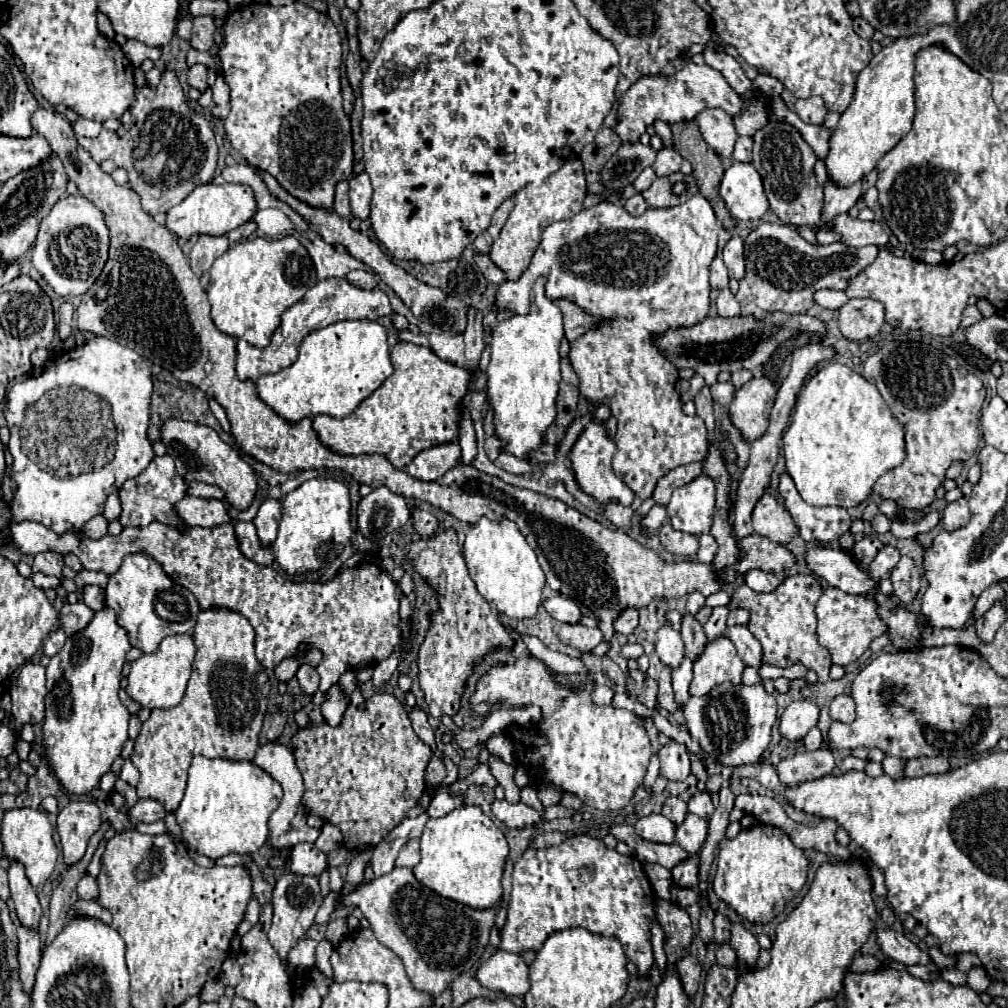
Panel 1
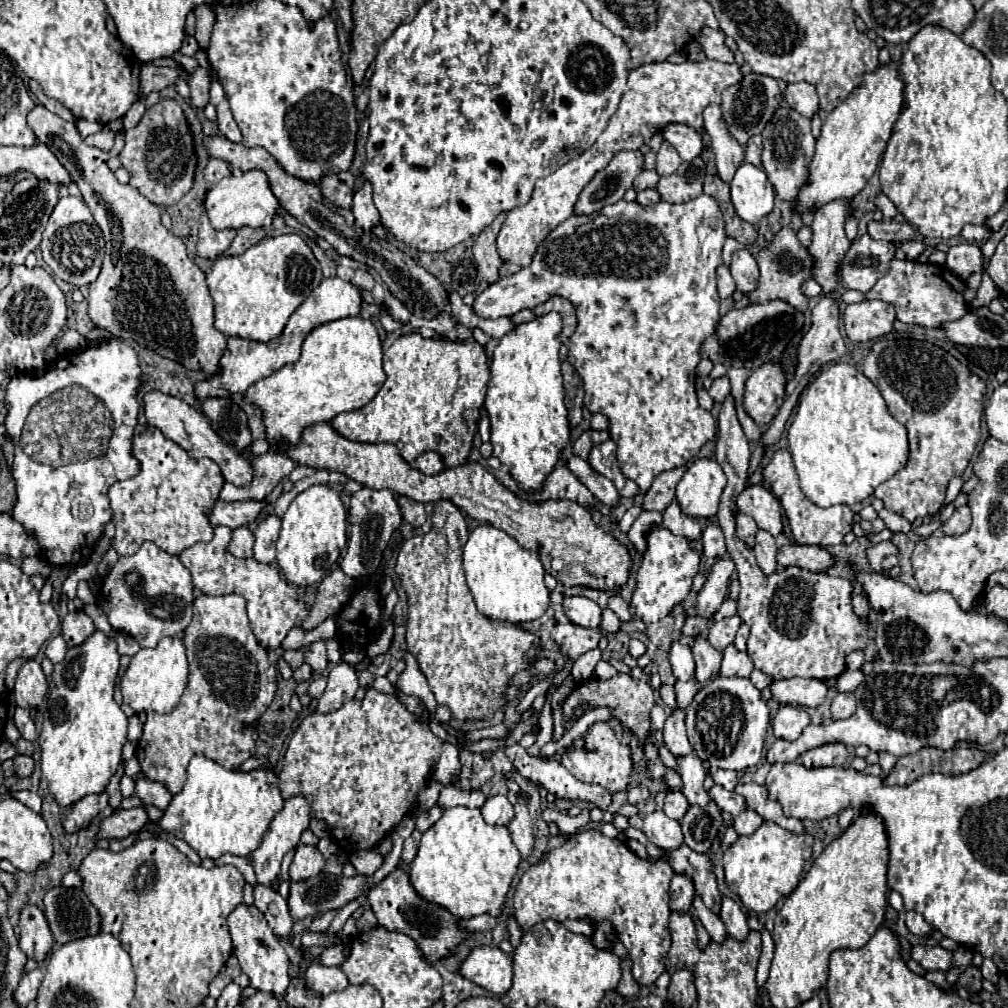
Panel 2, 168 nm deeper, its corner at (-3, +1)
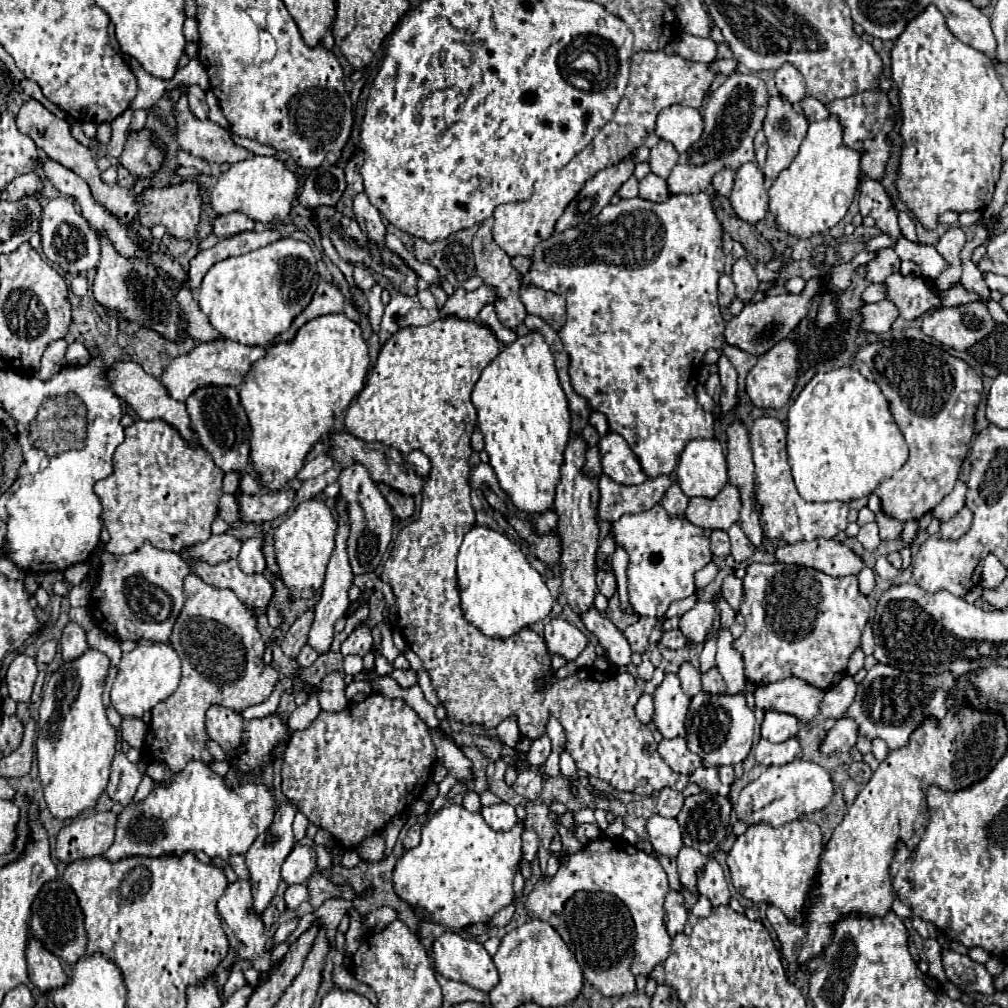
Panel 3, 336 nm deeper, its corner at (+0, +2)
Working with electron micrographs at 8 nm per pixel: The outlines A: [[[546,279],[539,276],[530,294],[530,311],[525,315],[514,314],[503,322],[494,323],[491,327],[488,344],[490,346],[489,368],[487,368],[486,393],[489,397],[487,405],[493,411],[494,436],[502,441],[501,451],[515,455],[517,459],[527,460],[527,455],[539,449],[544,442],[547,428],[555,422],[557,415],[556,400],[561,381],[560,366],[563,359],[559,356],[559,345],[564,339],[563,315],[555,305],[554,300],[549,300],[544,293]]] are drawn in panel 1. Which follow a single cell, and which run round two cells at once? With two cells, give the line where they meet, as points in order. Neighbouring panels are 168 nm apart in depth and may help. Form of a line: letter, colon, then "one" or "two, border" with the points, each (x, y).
A: one

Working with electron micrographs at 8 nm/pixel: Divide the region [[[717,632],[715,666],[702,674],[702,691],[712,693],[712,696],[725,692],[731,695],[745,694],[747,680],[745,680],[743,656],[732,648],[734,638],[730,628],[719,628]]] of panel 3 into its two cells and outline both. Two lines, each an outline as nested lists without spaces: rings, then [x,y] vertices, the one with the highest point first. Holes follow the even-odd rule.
[[[719,628],[717,632],[715,666],[726,683],[726,692],[731,695],[745,694],[747,680],[745,680],[743,656],[732,648],[734,638],[730,628]]]
[[[716,666],[702,674],[702,687],[706,693],[712,693],[712,696],[718,696],[718,694],[725,694],[726,683],[721,678]]]

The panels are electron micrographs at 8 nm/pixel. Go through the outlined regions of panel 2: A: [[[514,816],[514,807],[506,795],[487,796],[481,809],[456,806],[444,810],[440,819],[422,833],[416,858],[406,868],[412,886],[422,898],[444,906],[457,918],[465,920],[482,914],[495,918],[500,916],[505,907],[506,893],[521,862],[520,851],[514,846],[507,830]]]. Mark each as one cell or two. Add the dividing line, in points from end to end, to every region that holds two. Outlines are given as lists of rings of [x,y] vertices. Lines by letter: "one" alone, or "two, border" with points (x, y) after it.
A: two, border (481, 809), (481, 816), (488, 823), (506, 827)

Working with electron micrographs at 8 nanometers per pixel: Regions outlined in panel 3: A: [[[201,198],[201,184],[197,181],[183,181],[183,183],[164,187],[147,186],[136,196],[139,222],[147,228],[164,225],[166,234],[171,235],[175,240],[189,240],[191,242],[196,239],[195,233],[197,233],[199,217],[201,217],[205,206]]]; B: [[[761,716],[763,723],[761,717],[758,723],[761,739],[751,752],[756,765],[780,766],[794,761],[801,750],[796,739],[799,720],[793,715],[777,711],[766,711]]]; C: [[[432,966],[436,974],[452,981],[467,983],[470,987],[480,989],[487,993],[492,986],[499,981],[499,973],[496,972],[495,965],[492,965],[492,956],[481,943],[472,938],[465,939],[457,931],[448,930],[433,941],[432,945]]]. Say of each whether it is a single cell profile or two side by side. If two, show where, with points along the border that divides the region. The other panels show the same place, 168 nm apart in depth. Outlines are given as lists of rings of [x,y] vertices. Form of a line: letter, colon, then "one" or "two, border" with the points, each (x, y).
A: one
B: two, border (795, 737), (792, 736), (780, 742), (772, 742), (761, 738)
C: one

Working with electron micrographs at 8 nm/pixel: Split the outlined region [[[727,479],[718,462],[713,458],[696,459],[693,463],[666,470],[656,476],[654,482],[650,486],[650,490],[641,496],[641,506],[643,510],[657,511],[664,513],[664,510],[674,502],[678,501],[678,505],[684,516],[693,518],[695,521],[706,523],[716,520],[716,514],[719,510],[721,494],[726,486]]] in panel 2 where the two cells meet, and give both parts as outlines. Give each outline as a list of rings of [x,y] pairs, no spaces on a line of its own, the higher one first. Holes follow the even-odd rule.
[[[711,457],[687,465],[675,491],[682,514],[702,523],[716,520],[726,483],[724,471]]]
[[[687,467],[666,470],[656,476],[650,486],[650,490],[641,496],[641,506],[643,510],[657,511],[664,513],[664,510],[676,499],[676,485],[680,482],[686,472]]]

